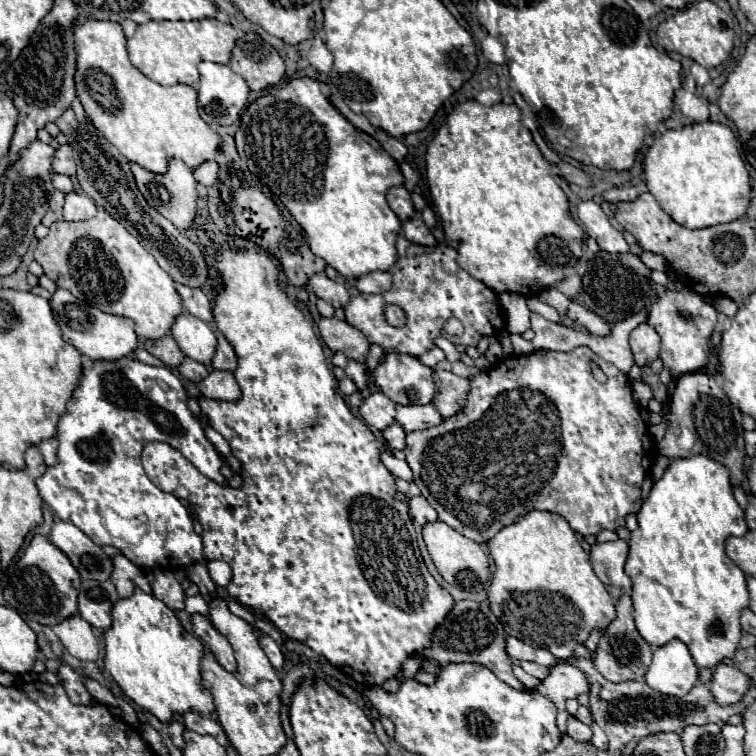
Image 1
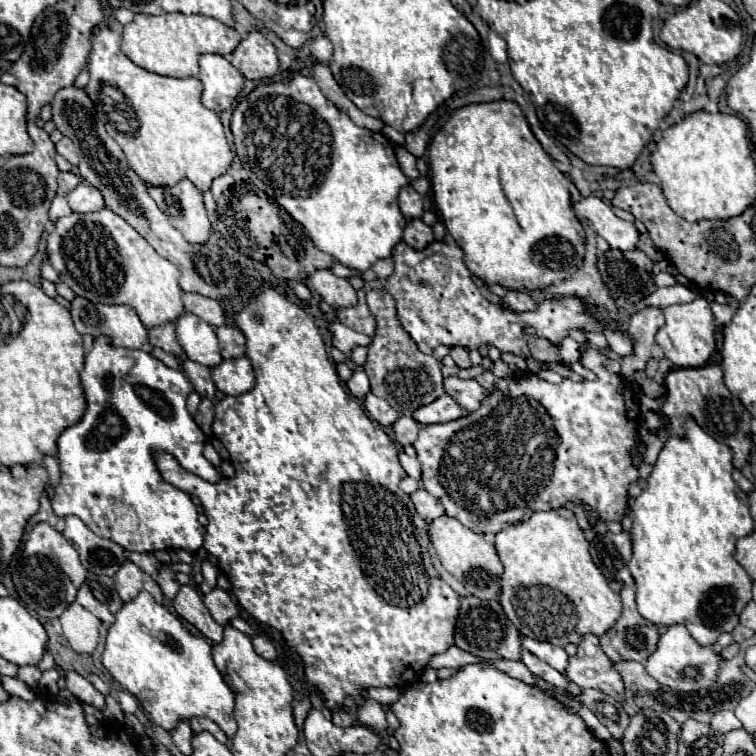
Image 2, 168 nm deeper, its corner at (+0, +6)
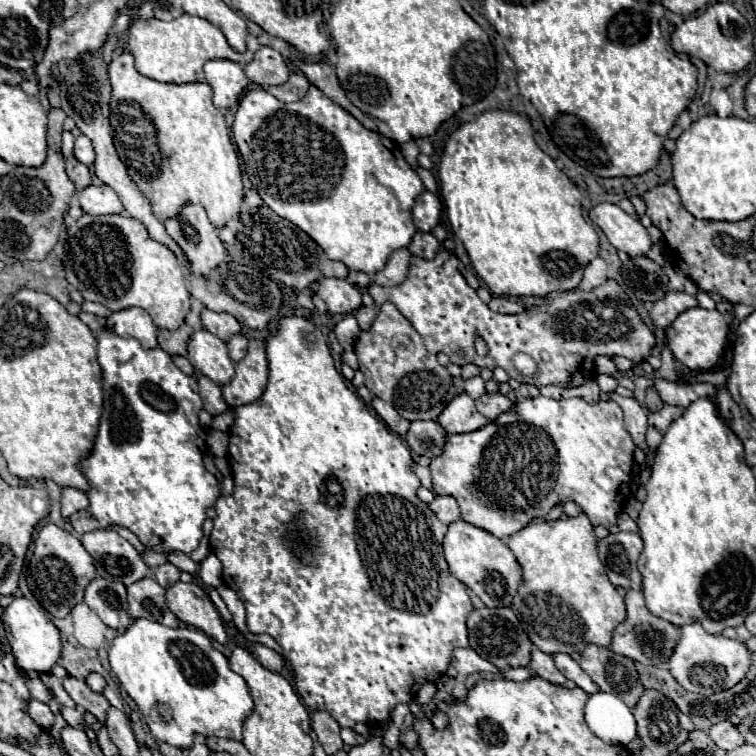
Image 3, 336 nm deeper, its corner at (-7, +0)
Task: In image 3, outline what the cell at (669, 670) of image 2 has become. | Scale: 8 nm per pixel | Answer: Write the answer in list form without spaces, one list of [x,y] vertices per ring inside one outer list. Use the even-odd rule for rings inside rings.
[[[685,624],[679,628],[681,638],[679,644],[669,658],[669,670],[673,678],[689,692],[709,692],[703,696],[711,696],[715,692],[733,688],[737,682],[741,682],[751,668],[751,652],[741,640],[725,638],[723,634],[709,634],[703,630],[701,624]]]

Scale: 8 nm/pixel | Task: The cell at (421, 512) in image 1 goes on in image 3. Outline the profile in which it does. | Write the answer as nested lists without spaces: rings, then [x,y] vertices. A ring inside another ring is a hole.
[[[435,496],[435,500],[429,504],[429,508],[435,512],[435,516],[443,524],[451,524],[451,522],[461,518],[459,504],[457,504],[457,500],[453,496]]]

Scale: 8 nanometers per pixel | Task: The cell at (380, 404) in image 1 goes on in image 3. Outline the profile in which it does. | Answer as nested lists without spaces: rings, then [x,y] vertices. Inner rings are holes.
[[[375,398],[373,400],[373,404],[371,404],[373,408],[375,408],[375,412],[387,422],[387,426],[393,430],[393,432],[397,432],[399,436],[407,436],[407,430],[409,430],[409,420],[405,420],[391,404],[387,404],[387,402],[383,402],[381,398]]]

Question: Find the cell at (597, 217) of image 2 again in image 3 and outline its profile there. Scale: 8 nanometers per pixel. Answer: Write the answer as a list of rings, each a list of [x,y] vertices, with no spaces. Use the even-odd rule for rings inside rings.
[[[609,202],[597,204],[595,208],[591,208],[589,218],[605,232],[605,236],[617,250],[627,252],[631,258],[645,256],[647,250],[651,248],[647,228],[637,218],[629,216],[615,204]]]

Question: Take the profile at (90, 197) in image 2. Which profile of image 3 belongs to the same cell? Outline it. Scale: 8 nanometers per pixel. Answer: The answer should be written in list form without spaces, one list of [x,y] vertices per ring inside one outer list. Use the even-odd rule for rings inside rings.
[[[107,184],[87,186],[83,192],[77,194],[77,200],[79,200],[81,208],[93,216],[123,212],[123,204],[121,204],[117,192],[113,188],[109,188]]]

